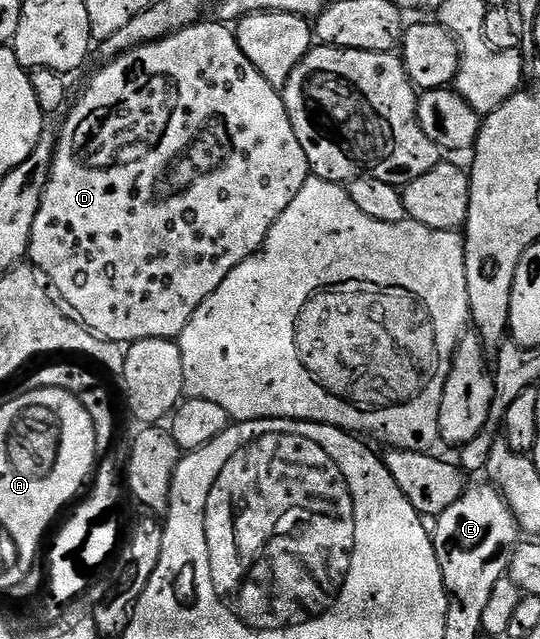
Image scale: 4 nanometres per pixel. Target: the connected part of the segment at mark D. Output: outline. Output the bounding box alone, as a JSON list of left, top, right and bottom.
[28,21,312,345]

